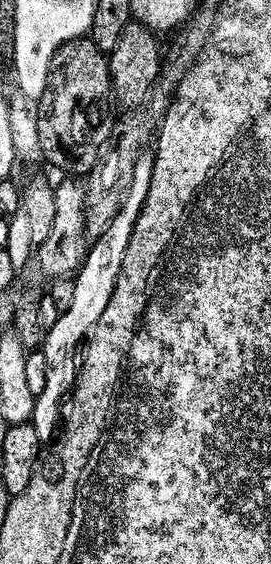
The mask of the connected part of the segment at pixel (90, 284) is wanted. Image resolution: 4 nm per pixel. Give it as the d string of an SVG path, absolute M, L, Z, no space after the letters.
M150 156L139 158L136 172L132 176L130 191L127 192L118 215L99 238L93 239L92 245L86 252L86 261L73 279L74 295L70 298L70 310L63 309L58 315L56 324L49 327L46 332L46 341L40 350L47 356L47 387L44 394L36 398L32 419L36 436L40 436L43 444L53 443L59 433L60 423L64 418L64 399L73 391L74 383L78 380L80 351L88 336L93 334L94 325L100 320L100 316L104 316L104 308L108 308L116 292L122 265L128 256L128 246L136 238L134 229L138 218L147 209L146 201L148 192L152 188L153 175L154 158Z

